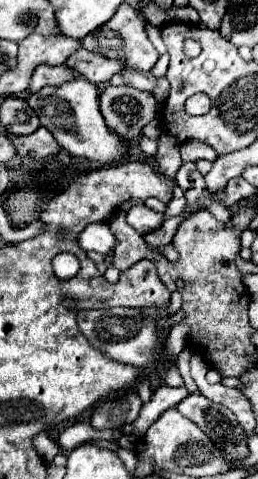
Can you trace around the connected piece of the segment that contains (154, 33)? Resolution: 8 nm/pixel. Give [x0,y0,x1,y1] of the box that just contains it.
[146,21,167,55]

